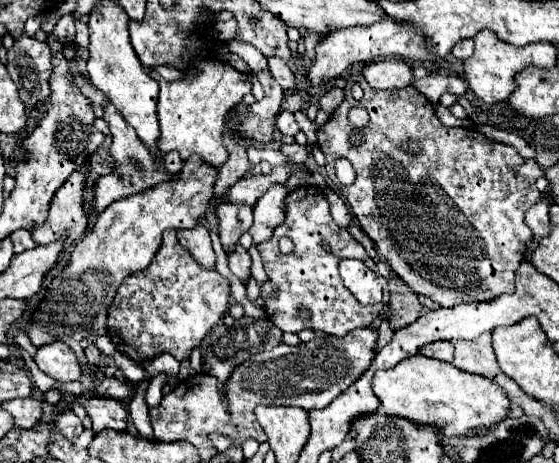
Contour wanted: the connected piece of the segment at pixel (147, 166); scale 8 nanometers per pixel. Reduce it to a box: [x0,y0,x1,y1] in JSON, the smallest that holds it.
[93,112,183,212]

